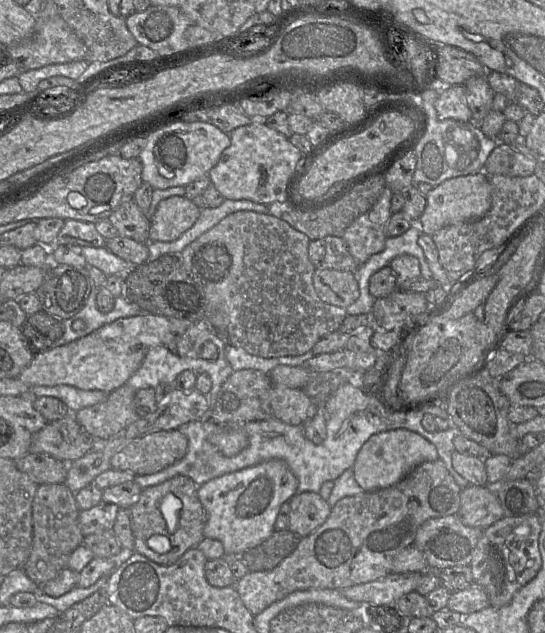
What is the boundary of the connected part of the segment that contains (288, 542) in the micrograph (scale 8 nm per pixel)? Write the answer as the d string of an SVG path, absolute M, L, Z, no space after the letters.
M290 530L274 531L268 539L247 549L239 558L249 572L269 571L296 549L300 539Z

